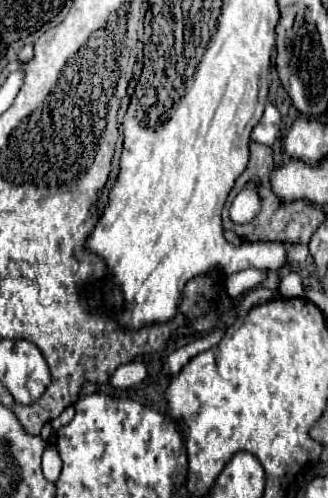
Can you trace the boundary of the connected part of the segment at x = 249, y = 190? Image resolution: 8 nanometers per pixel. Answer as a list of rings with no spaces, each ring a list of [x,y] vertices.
[[[246,182],[244,188],[236,194],[230,206],[230,220],[234,224],[246,224],[252,222],[254,216],[260,212],[262,196],[260,196],[260,184],[258,182]]]

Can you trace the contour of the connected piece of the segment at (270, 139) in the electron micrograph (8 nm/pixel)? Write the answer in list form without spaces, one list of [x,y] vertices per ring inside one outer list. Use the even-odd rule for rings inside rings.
[[[268,102],[260,122],[252,128],[250,138],[260,144],[274,144],[280,134],[280,122],[282,122],[282,116],[280,116],[278,108],[272,102]]]

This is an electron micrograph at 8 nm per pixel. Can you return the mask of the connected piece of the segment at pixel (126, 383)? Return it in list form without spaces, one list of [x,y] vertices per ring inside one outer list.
[[[130,362],[117,369],[120,369],[120,374],[115,373],[110,379],[110,384],[114,387],[127,389],[147,377],[147,365],[144,362]]]

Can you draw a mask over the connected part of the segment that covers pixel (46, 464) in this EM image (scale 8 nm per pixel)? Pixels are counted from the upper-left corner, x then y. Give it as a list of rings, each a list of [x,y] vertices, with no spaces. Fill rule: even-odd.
[[[44,454],[42,456],[42,470],[44,470],[46,480],[56,482],[58,480],[58,474],[62,470],[62,460],[58,458],[58,454]]]

